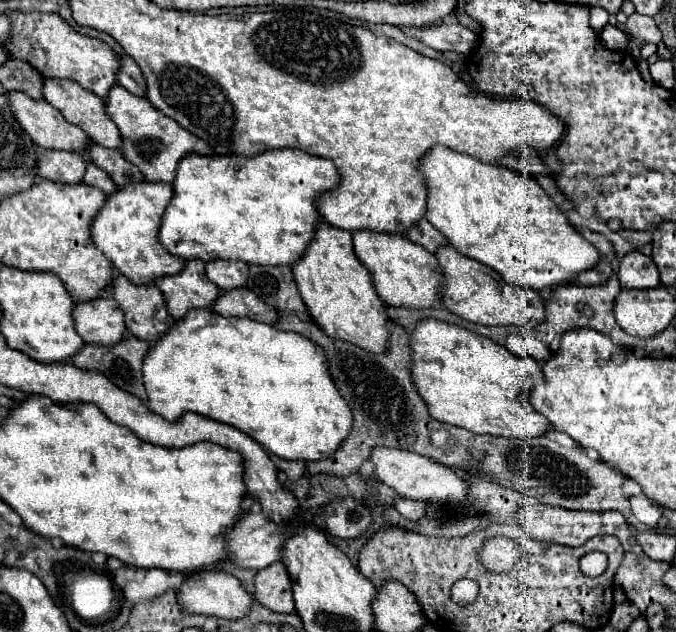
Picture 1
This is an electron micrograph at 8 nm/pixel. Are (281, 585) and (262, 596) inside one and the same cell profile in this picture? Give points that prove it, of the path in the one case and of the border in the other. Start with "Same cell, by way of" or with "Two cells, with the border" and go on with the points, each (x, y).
Same cell, by way of (273, 582)

